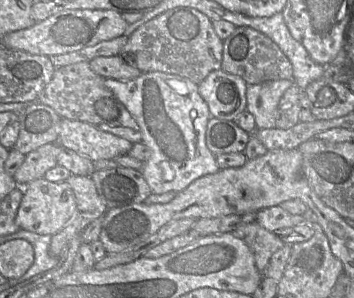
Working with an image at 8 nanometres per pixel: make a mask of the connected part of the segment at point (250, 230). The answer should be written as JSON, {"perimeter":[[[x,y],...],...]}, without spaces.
{"perimeter":[[[257,222],[240,226],[231,233],[250,248],[254,255],[255,265],[262,277],[271,256],[285,245],[274,232],[266,230]]]}

